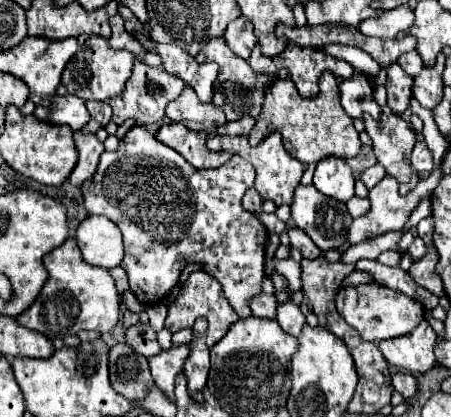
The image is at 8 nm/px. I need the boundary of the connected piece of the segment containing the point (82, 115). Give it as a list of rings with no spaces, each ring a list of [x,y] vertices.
[[[74,94],[54,96],[52,104],[48,108],[36,108],[34,116],[52,124],[68,124],[72,130],[82,130],[90,120],[84,100]]]

